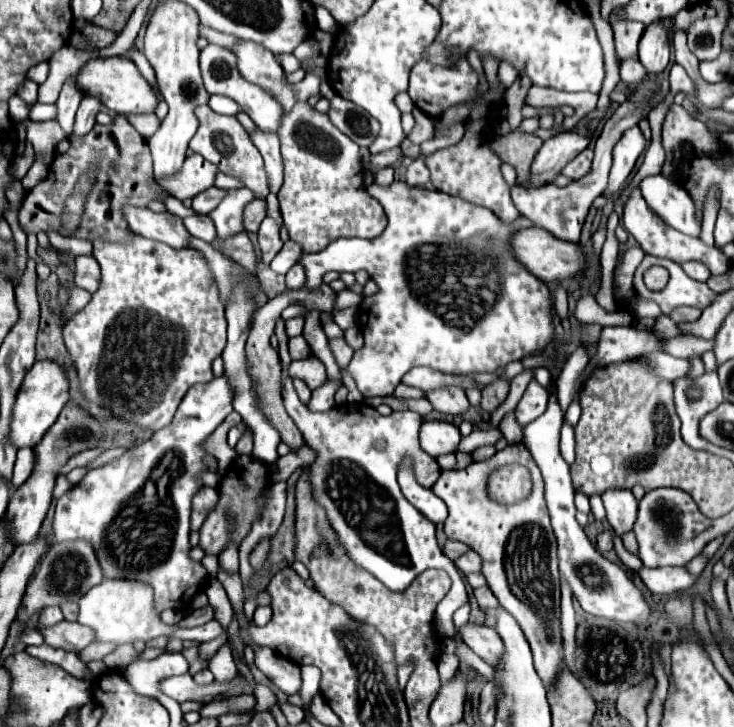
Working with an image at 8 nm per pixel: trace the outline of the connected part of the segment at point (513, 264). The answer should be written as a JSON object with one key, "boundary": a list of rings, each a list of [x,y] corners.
{"boundary":[[[393,181],[389,187],[369,185],[367,193],[375,197],[389,219],[385,231],[377,239],[339,237],[323,251],[301,255],[307,273],[307,287],[317,289],[327,271],[367,271],[379,291],[365,297],[359,305],[359,327],[365,335],[365,345],[355,351],[347,371],[355,379],[363,397],[393,395],[403,375],[417,365],[433,367],[443,373],[493,373],[499,367],[519,361],[547,347],[553,339],[551,323],[551,293],[547,285],[527,273],[509,253],[509,235],[523,227],[533,227],[525,217],[513,225],[503,225],[497,217],[479,205],[461,197],[445,195],[437,189],[409,187],[403,181]]]}

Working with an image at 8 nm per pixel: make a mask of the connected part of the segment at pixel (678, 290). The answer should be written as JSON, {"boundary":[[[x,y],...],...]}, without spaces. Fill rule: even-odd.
{"boundary":[[[653,257],[643,259],[643,263],[635,271],[633,287],[635,287],[635,291],[641,297],[655,301],[661,307],[661,313],[663,315],[671,315],[681,305],[705,309],[715,299],[715,293],[707,287],[707,283],[693,281],[691,277],[685,275],[685,271],[681,269],[681,265],[677,265],[673,261],[667,261],[667,259],[653,259]],[[655,263],[657,265],[663,265],[671,273],[669,285],[663,291],[647,291],[647,287],[643,285],[643,271],[649,269]]]}

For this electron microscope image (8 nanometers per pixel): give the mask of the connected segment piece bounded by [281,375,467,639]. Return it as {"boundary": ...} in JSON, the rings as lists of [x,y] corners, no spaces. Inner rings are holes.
{"boundary":[[[289,375],[283,377],[281,387],[283,405],[289,417],[301,429],[305,443],[317,451],[317,459],[311,465],[313,493],[325,507],[327,517],[349,557],[391,591],[407,589],[413,579],[427,569],[445,571],[453,585],[437,605],[436,614],[445,639],[453,639],[453,613],[467,601],[463,577],[455,563],[441,553],[435,525],[405,501],[397,483],[397,467],[405,457],[412,459],[415,476],[420,476],[417,481],[423,487],[433,487],[442,472],[436,459],[419,445],[419,425],[423,417],[413,411],[393,411],[383,417],[365,403],[343,403],[325,413],[311,413],[299,401]]]}

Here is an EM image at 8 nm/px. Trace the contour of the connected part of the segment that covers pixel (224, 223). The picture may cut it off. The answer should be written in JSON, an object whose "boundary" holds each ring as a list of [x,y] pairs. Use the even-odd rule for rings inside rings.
{"boundary":[[[227,189],[225,191],[225,197],[217,205],[217,209],[209,213],[209,217],[213,219],[217,227],[219,239],[225,239],[233,233],[243,231],[241,211],[249,201],[253,201],[253,193],[249,189]]]}

